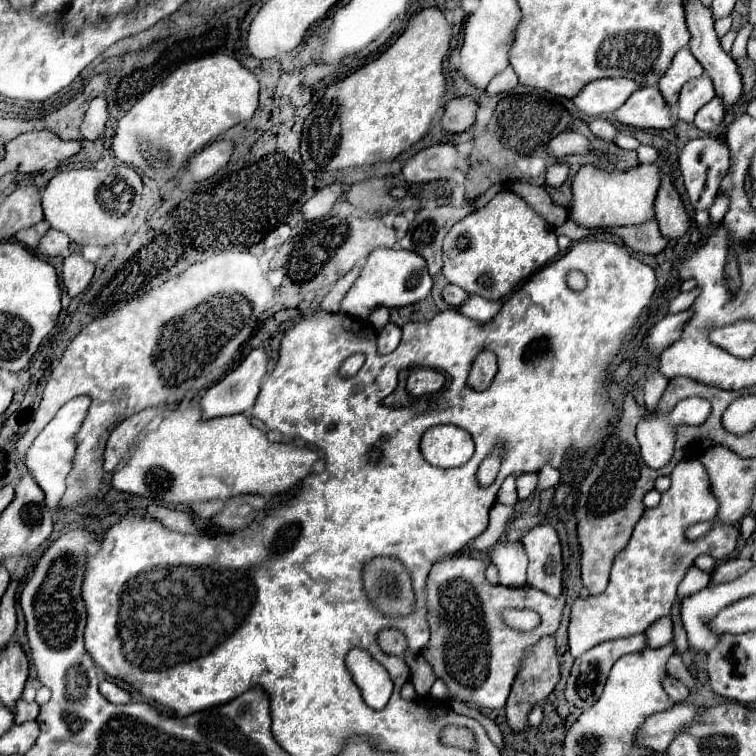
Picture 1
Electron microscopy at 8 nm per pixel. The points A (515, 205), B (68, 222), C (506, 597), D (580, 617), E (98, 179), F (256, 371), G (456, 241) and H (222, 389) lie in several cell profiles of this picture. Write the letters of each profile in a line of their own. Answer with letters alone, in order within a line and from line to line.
A G
B E
C
D
F H

